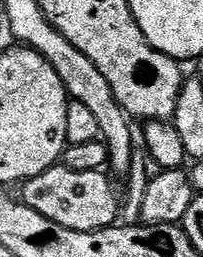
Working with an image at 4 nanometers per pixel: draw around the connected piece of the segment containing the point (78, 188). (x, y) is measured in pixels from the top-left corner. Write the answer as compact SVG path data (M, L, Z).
M62 163L52 165L42 175L34 175L34 179L23 182L22 200L24 204L30 206L38 215L46 215L50 223L58 223L58 227L70 227L70 231L98 231L108 229L117 224L120 213L120 197L116 194L116 189L112 186L113 178L104 169L98 171L70 171Z

